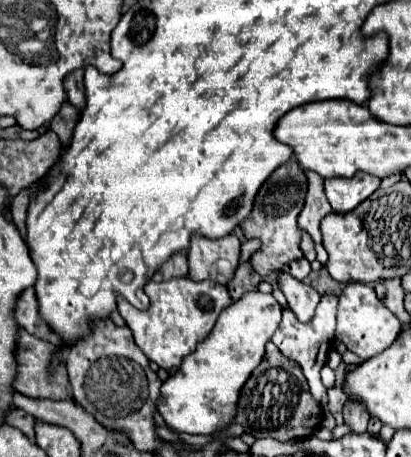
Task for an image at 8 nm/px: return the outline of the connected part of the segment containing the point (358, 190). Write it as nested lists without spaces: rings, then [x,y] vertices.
[[[355,173],[355,177],[343,181],[343,179],[331,179],[325,181],[325,193],[327,199],[337,213],[353,211],[359,203],[363,203],[373,191],[377,191],[381,179],[373,177],[369,173]]]

